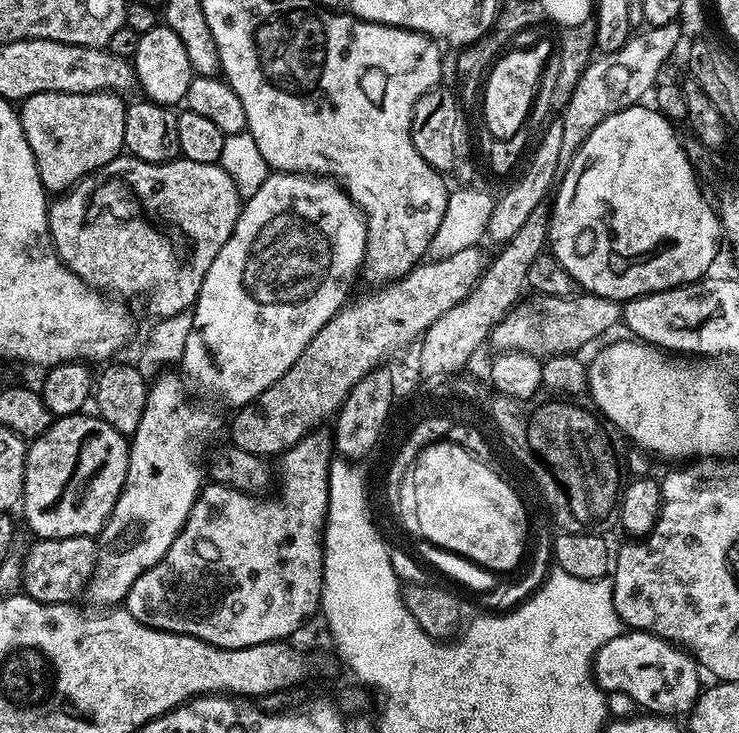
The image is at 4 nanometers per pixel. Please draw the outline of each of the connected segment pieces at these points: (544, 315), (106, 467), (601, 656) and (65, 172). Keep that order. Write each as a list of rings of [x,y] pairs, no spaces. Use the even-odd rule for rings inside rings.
[[[580,294],[575,298],[550,298],[549,296],[537,295],[536,300],[525,299],[516,305],[511,312],[507,312],[502,322],[496,324],[495,330],[490,337],[491,347],[496,347],[497,353],[502,352],[525,352],[531,356],[547,358],[549,356],[567,356],[579,353],[579,348],[587,346],[591,340],[604,336],[615,324],[619,325],[622,320],[622,304],[619,300],[602,298],[591,294]]]
[[[99,415],[62,416],[28,444],[22,509],[33,537],[99,537],[126,482],[129,441]]]
[[[640,629],[622,632],[602,646],[593,660],[593,676],[601,691],[626,693],[637,707],[653,715],[686,714],[702,691],[702,674],[691,655],[671,641]]]
[[[39,92],[27,96],[18,115],[26,142],[34,154],[45,193],[63,194],[125,151],[126,104],[114,92]]]

